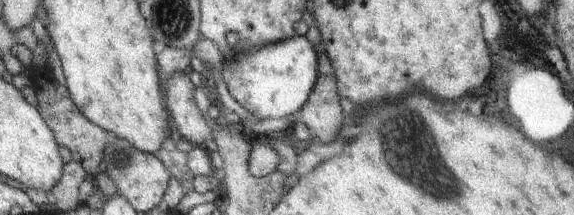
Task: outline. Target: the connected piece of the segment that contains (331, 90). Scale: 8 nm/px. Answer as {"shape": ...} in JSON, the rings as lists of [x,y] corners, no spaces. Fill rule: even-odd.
{"shape":[[[316,45],[315,48],[319,52],[319,78],[307,104],[298,111],[296,117],[316,134],[317,140],[330,142],[341,130],[344,116],[340,108],[335,66],[332,66],[331,59],[321,46]]]}

